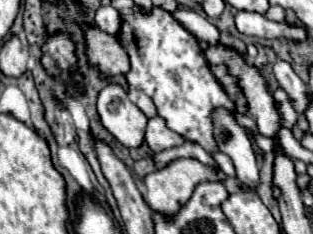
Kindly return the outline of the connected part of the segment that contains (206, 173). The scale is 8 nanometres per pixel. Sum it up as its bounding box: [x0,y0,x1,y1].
[143,158,227,218]

